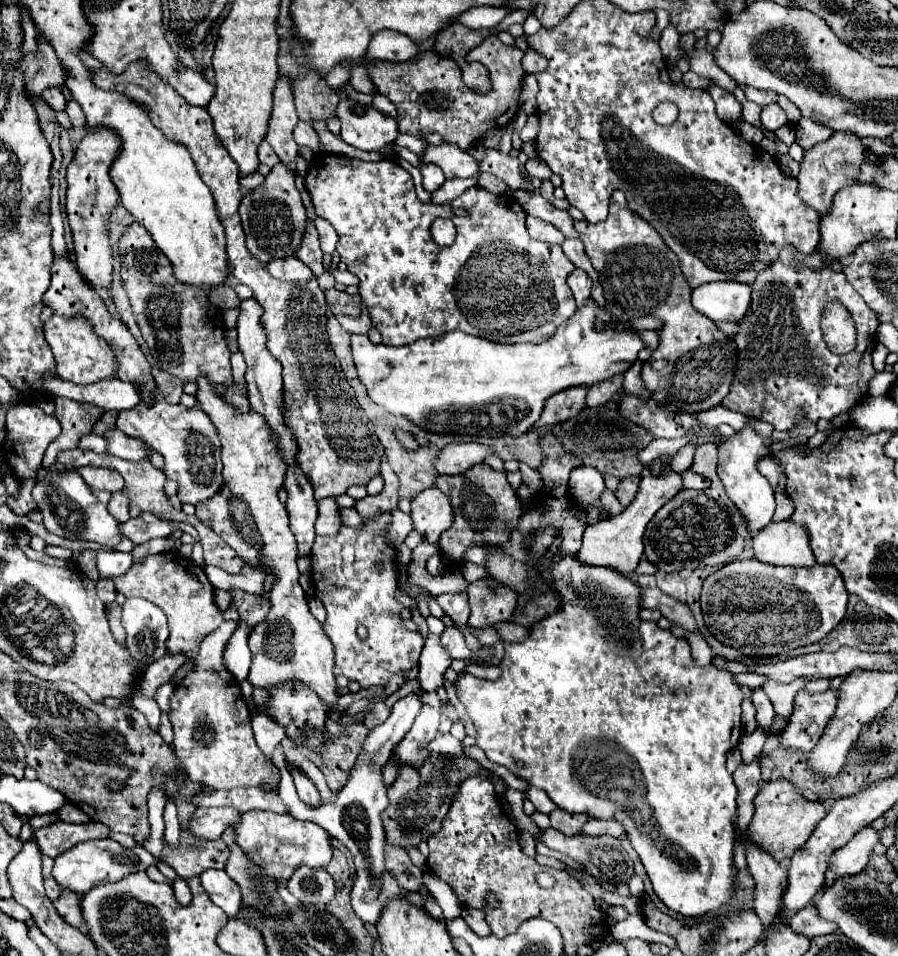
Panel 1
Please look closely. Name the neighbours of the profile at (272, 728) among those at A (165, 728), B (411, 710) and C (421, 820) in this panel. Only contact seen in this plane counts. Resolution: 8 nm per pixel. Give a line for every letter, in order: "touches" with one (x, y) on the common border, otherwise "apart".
A: apart
B: touches (274, 749)
C: apart

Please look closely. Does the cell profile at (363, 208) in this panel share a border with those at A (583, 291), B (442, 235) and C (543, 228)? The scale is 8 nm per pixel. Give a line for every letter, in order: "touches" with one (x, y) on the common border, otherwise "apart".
A: touches (571, 289)
B: touches (431, 234)
C: touches (537, 239)

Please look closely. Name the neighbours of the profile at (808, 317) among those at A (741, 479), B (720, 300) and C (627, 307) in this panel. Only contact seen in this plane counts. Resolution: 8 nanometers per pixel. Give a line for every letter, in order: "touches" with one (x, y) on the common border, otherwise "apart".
A: touches (782, 430)
B: touches (748, 304)
C: touches (735, 368)

